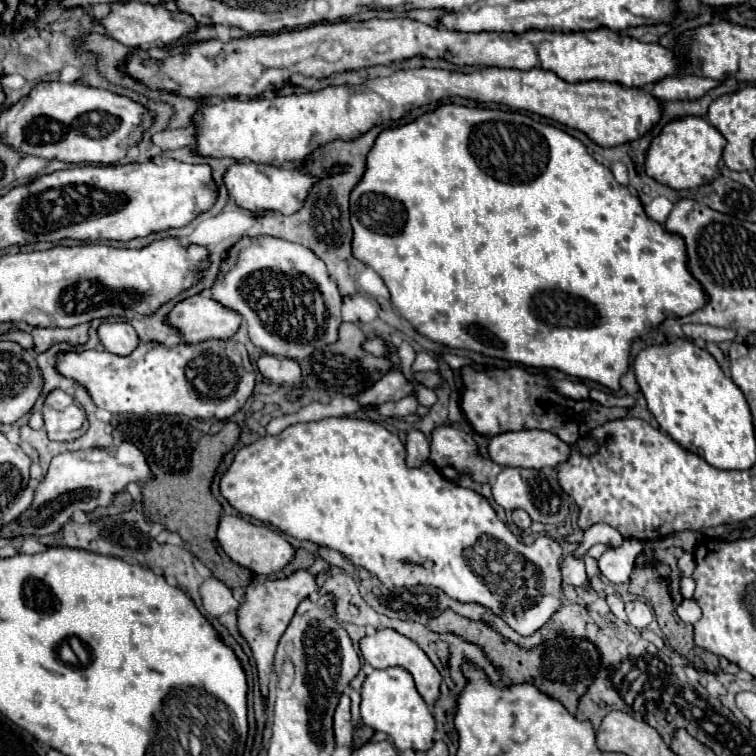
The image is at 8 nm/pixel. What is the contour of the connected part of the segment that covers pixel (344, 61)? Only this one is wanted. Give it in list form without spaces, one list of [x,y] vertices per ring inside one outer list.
[[[370,19],[370,21],[342,21],[342,23],[318,23],[318,25],[312,25],[312,27],[306,27],[306,29],[292,29],[292,31],[280,31],[280,33],[272,33],[272,35],[256,35],[256,37],[240,37],[240,39],[232,39],[228,43],[222,43],[220,39],[208,39],[208,41],[194,41],[194,43],[182,43],[182,45],[174,45],[174,47],[148,47],[148,49],[132,49],[128,53],[128,57],[124,59],[122,63],[122,71],[126,75],[130,75],[132,79],[144,83],[146,87],[150,89],[158,89],[158,91],[172,91],[176,95],[182,95],[182,97],[188,97],[188,99],[212,99],[212,97],[246,97],[246,99],[256,99],[256,97],[262,97],[262,93],[272,87],[272,89],[282,89],[284,85],[290,83],[290,79],[294,75],[304,75],[304,77],[314,77],[314,79],[326,79],[330,75],[336,75],[336,73],[344,73],[344,71],[360,71],[360,69],[366,69],[366,67],[372,67],[372,65],[392,65],[392,63],[398,63],[398,61],[404,61],[404,59],[412,59],[416,55],[424,55],[428,59],[444,59],[444,61],[450,61],[454,65],[486,65],[486,67],[514,67],[514,69],[534,69],[534,67],[540,67],[540,69],[548,69],[552,73],[556,73],[560,79],[568,81],[568,83],[580,83],[580,81],[610,81],[610,83],[622,83],[626,87],[650,87],[654,85],[656,81],[664,79],[666,75],[674,75],[678,65],[682,61],[676,59],[674,51],[666,49],[666,47],[660,47],[660,45],[654,45],[654,43],[640,43],[632,37],[622,37],[618,35],[616,31],[612,29],[594,29],[594,31],[576,31],[576,33],[548,33],[548,31],[524,31],[524,33],[488,33],[488,31],[482,31],[482,33],[464,33],[464,31],[448,31],[448,29],[440,29],[440,27],[430,27],[426,23],[420,23],[420,21],[412,21],[412,19],[390,19],[390,21],[384,21],[384,19]]]

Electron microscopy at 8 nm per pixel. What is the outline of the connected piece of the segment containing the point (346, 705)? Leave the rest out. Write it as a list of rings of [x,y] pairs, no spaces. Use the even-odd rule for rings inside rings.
[[[342,693],[340,703],[336,707],[336,713],[334,713],[334,737],[336,737],[336,745],[352,747],[354,725],[350,719],[350,697],[348,697],[348,693]]]

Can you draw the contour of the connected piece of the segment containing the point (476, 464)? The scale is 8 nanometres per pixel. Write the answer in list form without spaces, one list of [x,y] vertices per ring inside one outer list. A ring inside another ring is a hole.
[[[440,425],[430,437],[430,461],[434,467],[452,465],[460,473],[470,473],[478,483],[488,483],[500,473],[500,465],[488,457],[476,453],[476,443],[472,435],[454,429],[450,425]]]

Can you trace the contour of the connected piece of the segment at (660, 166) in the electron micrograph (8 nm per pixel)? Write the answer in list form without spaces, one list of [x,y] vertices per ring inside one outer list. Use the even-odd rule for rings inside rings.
[[[674,117],[658,135],[652,137],[644,165],[652,179],[672,189],[694,189],[702,183],[710,183],[716,177],[720,171],[718,163],[724,145],[726,139],[704,117]]]

